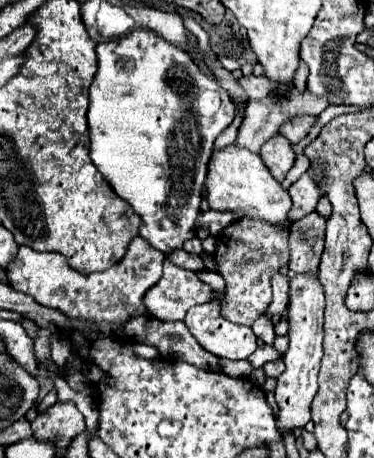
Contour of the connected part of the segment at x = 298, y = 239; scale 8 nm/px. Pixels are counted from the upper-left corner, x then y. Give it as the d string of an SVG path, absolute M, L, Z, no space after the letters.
M311 212L305 218L291 224L289 268L293 272L313 274L319 268L323 242L325 242L325 226L327 226L327 220L323 216L319 216L317 212Z

